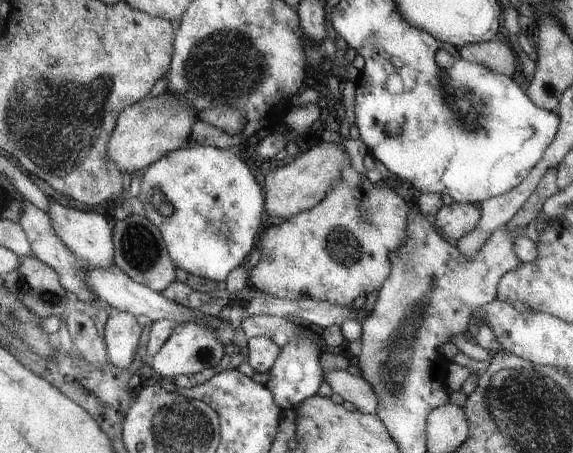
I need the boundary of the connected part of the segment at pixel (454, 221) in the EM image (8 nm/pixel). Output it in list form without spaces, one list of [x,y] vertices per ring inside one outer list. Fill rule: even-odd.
[[[453,203],[444,205],[436,215],[436,228],[440,228],[441,234],[448,236],[448,240],[457,241],[472,232],[480,222],[483,210],[474,203]]]

